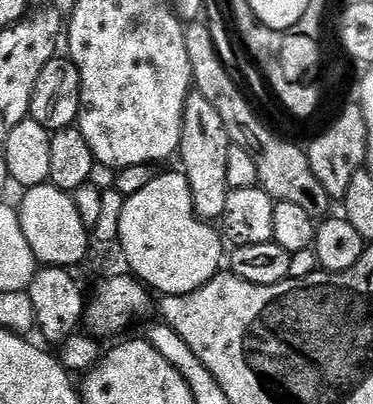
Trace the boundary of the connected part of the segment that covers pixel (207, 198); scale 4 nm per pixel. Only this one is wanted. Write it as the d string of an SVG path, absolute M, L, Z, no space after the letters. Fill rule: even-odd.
M190 92L186 95L186 103L182 105L182 139L178 145L178 154L182 158L180 170L186 176L186 182L190 186L190 196L194 201L194 212L203 220L218 220L222 217L224 200L228 189L225 182L225 162L223 155L226 152L228 139L226 129L216 113L216 108L204 100L204 96L197 92Z

